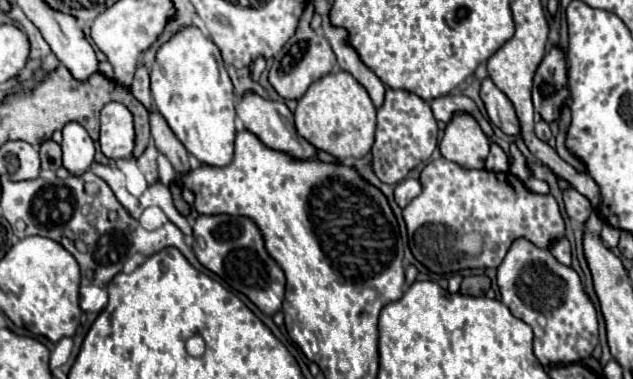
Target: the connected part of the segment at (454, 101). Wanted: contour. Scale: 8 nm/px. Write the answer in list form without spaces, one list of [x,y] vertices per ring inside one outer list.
[[[445,95],[445,97],[437,97],[437,99],[431,101],[431,109],[433,109],[435,119],[437,121],[443,121],[443,123],[449,123],[451,117],[457,115],[457,113],[469,113],[469,115],[473,115],[479,121],[481,129],[487,135],[493,133],[489,121],[483,117],[483,113],[477,109],[477,105],[469,97],[465,97],[465,95]]]

